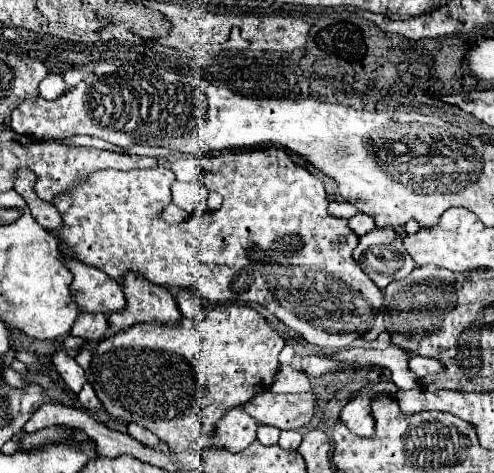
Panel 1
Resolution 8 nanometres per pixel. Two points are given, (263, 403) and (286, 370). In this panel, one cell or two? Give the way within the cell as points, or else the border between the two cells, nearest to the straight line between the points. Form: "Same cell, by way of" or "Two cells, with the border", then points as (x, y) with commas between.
Two cells, with the border (270, 389), (272, 392), (278, 394), (306, 393), (307, 391), (312, 391)

